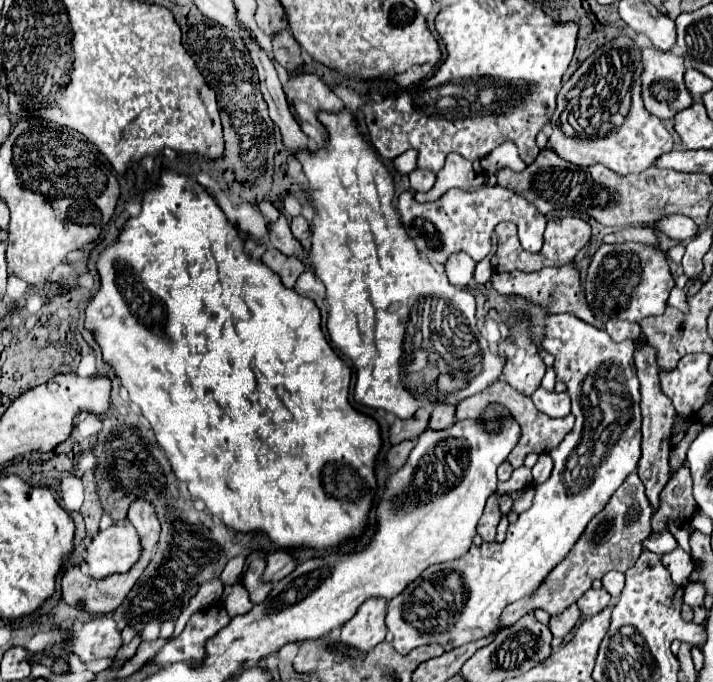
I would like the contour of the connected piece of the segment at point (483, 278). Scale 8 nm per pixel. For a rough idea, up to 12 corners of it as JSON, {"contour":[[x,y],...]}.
{"contour":[[491,256],[477,264],[475,282],[485,284],[491,278]]}

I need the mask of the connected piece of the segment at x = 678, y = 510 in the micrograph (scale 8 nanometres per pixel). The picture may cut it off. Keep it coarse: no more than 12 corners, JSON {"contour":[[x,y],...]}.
{"contour":[[681,466],[661,492],[653,532],[671,520],[689,522],[697,504],[689,468]]}

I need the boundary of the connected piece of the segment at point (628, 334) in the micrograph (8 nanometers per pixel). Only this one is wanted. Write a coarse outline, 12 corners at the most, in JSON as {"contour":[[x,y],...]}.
{"contour":[[623,320],[607,322],[607,334],[615,342],[637,340],[641,326]]}

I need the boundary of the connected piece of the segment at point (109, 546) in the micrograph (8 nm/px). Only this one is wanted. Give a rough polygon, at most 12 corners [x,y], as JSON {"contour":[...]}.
{"contour":[[129,522],[99,532],[87,546],[93,578],[125,574],[141,558]]}

